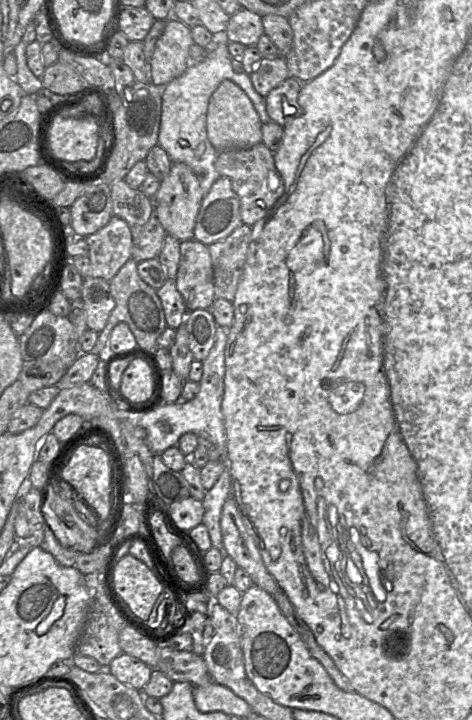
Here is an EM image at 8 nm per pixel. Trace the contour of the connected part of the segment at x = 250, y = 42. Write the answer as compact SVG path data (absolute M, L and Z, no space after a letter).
M242 8L231 15L225 31L227 40L238 42L246 47L256 46L264 34L261 16L253 11Z

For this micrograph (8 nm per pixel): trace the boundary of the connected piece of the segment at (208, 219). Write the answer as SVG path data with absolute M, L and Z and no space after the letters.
M219 177L204 196L194 227L194 239L211 245L242 224L240 200L228 177Z

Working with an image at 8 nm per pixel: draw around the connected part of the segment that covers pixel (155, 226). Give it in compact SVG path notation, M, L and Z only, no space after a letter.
M151 216L139 233L138 238L133 238L131 258L137 263L158 258L166 235L167 233L157 217Z

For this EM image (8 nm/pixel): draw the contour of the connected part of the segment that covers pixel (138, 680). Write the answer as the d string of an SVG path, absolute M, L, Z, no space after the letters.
M124 652L111 661L108 670L117 680L137 690L143 689L152 672L144 662Z

